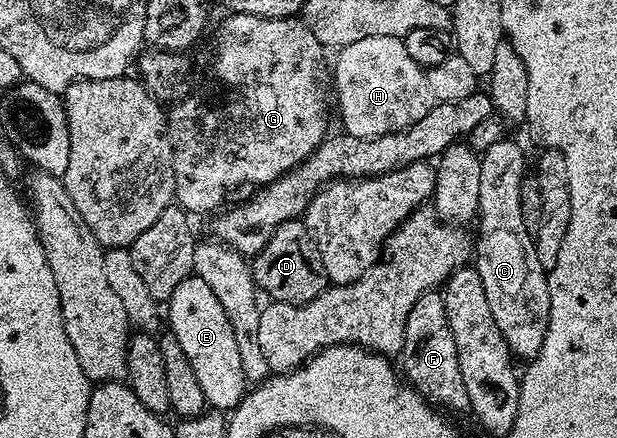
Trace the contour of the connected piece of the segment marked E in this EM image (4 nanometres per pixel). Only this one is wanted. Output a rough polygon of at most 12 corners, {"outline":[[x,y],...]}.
{"outline":[[205,279],[165,303],[208,406],[249,391],[233,327]]}

